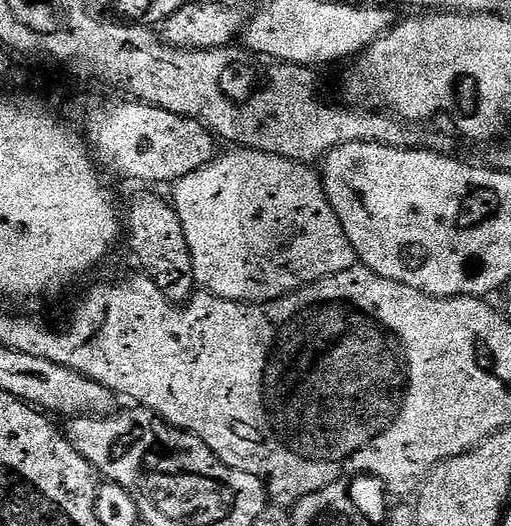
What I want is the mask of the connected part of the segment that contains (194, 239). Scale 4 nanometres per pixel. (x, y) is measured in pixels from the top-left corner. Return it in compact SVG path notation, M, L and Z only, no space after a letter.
M241 146L226 151L230 152L216 157L215 160L208 161L207 164L200 165L195 172L190 172L187 176L180 177L178 185L174 188L174 196L172 195L174 210L178 213L178 217L182 223L184 238L188 242L188 250L192 258L190 268L195 278L202 283L200 285L205 291L221 299L245 302L250 306L276 301L282 296L289 296L290 293L297 292L298 289L305 287L306 284L305 279L300 279L300 242L308 242L308 268L310 270L309 279L311 281L323 280L325 276L335 276L344 270L355 267L359 263L358 256L354 253L352 242L348 242L348 238L344 234L344 230L340 226L340 222L328 202L326 191L322 189L322 177L315 169L313 172L310 169L312 167L286 154L277 156L271 152L258 152L254 148L244 148Z

